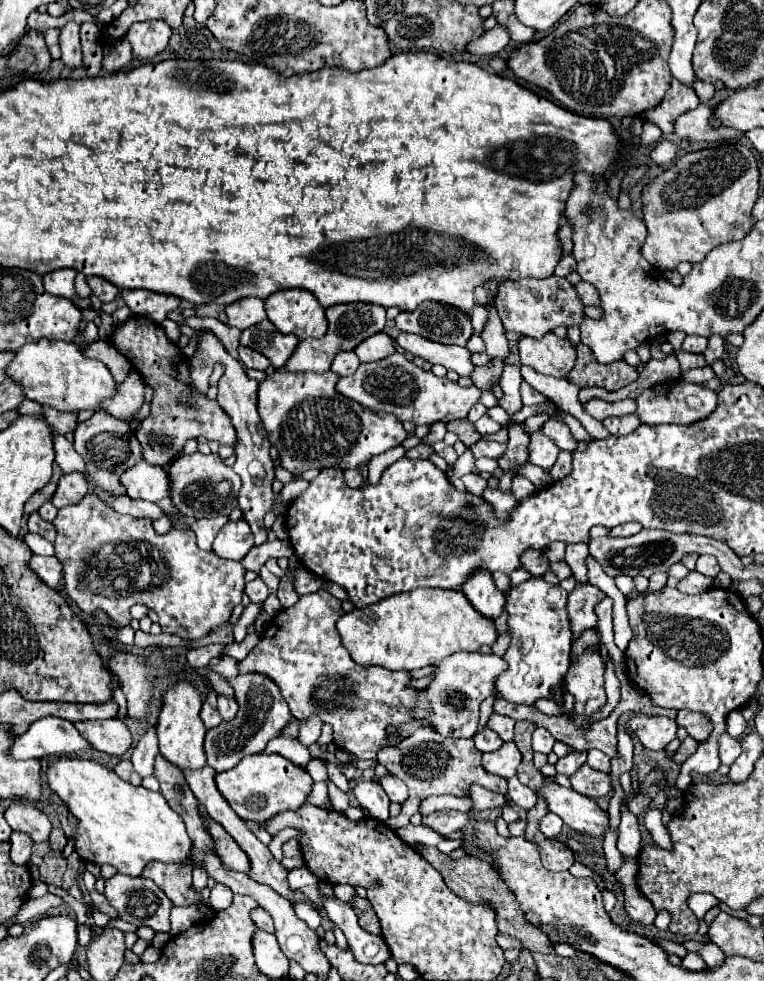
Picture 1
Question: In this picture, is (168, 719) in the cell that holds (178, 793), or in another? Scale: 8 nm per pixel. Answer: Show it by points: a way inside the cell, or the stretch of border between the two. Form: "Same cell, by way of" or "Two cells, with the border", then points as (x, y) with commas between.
Two cells, with the border (160, 753), (169, 762), (171, 762), (173, 766), (176, 766), (177, 768), (179, 768), (179, 770), (183, 771)

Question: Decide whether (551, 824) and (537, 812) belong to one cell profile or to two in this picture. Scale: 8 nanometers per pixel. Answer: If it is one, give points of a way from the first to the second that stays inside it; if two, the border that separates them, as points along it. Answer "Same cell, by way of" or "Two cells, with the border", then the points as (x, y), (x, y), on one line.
Two cells, with the border (546, 837), (541, 832), (540, 821), (548, 813), (550, 813)

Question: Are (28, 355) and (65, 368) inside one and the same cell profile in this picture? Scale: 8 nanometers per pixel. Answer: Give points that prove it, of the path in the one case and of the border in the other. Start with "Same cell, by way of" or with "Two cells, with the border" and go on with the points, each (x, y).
Same cell, by way of (47, 362)

